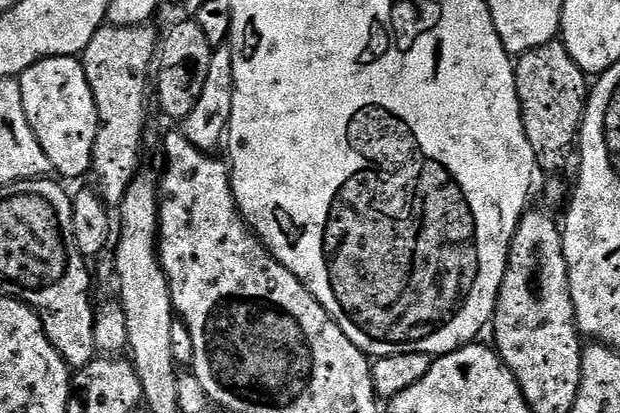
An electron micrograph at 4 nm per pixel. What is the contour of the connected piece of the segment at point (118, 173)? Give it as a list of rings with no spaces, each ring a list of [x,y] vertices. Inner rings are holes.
[[[105,24],[84,49],[82,61],[100,112],[100,132],[92,153],[94,175],[109,207],[119,207],[124,194],[141,173],[140,149],[148,126],[148,93],[154,90],[154,67],[158,62],[155,25],[114,26]]]

